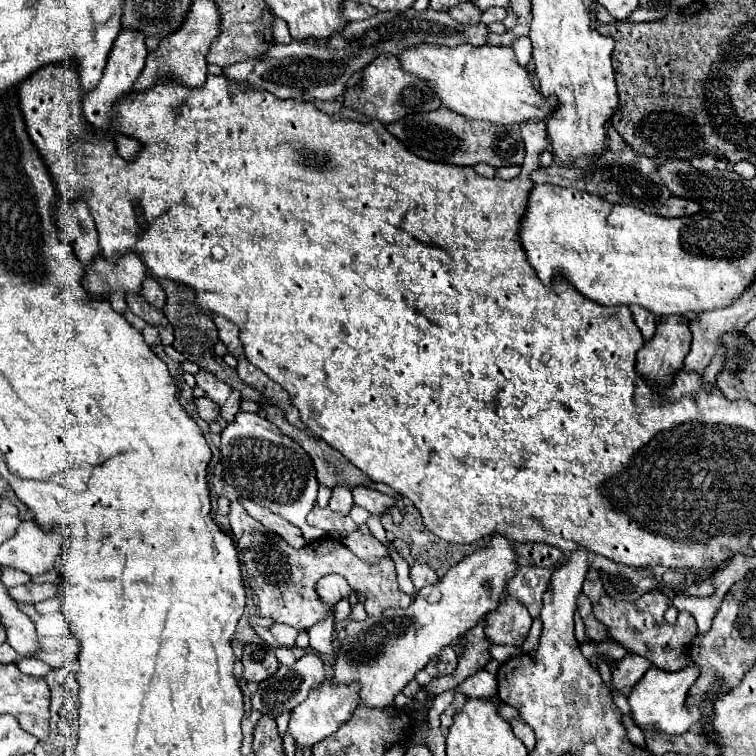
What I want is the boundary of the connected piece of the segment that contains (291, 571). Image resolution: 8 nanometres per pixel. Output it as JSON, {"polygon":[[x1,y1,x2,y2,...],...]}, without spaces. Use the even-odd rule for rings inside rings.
{"polygon":[[240,501,230,503,228,519,230,519,232,537,236,541,244,579,250,585,250,589,254,589,254,593,258,595,260,617,268,617,276,623,288,623,298,631,308,631,314,623,318,623,328,615,326,605,320,601,314,589,316,581,328,573,338,573,346,577,346,581,356,591,366,595,366,613,370,617,380,617,382,611,388,607,404,609,412,601,404,591,400,591,396,583,394,561,390,557,370,567,362,559,358,559,346,545,332,539,330,535,326,539,316,539,304,545,302,549,294,549,282,537,270,533,262,523,250,517,246,509,240,505]]}

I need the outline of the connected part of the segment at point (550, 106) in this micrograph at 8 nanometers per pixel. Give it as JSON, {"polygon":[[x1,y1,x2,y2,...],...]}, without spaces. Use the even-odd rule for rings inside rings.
{"polygon":[[420,45,400,53,400,63,408,73,428,81,428,87,438,93,446,109,468,119,514,125,524,121,544,121,558,107,556,97,544,97,534,89,528,69,518,65,512,47]]}

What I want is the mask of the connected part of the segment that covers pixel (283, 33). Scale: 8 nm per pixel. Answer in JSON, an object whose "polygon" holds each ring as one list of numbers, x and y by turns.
{"polygon":[[278,17,274,19,274,39,276,39,276,43,290,43,292,41,292,35,290,35,286,23]]}

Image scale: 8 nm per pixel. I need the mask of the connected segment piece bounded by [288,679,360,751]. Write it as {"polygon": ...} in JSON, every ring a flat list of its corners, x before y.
{"polygon":[[324,681,320,689,312,689,312,693,290,713,288,731,296,739,296,749,312,749,314,743,330,737,342,723,346,723,354,709,360,703,360,685,332,685,332,681]]}

